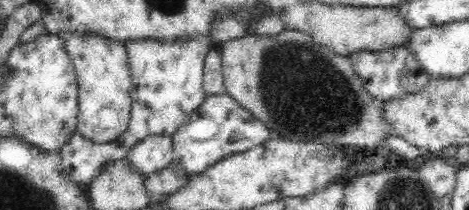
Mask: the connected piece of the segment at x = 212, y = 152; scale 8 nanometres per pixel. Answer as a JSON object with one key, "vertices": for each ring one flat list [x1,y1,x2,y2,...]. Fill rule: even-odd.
{"vertices":[[225,93,207,95,203,104,189,115,189,122,177,128,171,139,175,160,192,176,205,172,209,166,226,156,245,152,264,143,270,139,269,134,270,128]]}

